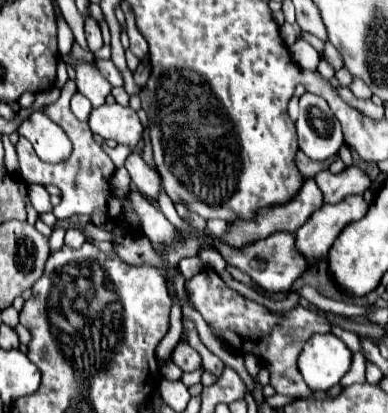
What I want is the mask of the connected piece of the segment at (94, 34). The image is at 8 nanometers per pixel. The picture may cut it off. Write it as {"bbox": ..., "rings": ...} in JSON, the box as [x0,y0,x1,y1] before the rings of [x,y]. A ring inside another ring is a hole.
{"bbox":[85,17,103,51],"rings":[[[91,17],[85,19],[85,35],[87,35],[87,43],[89,43],[89,49],[91,49],[91,51],[97,51],[97,49],[103,47],[101,29],[99,29],[97,21],[91,19]]]}

